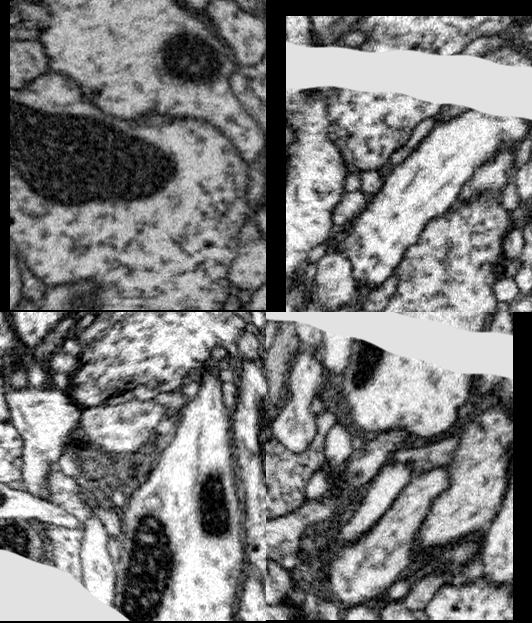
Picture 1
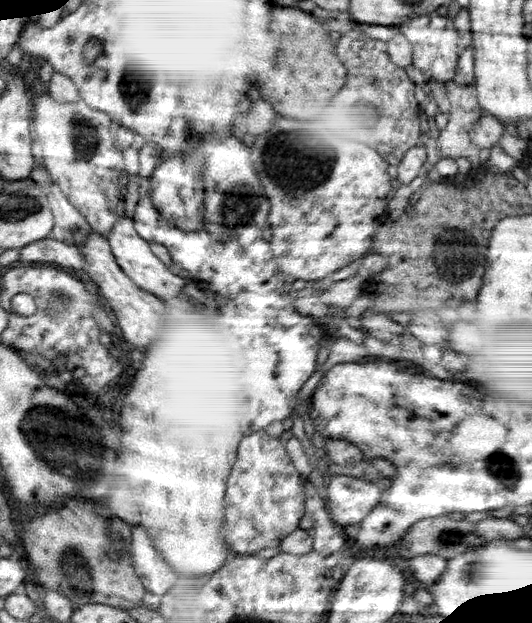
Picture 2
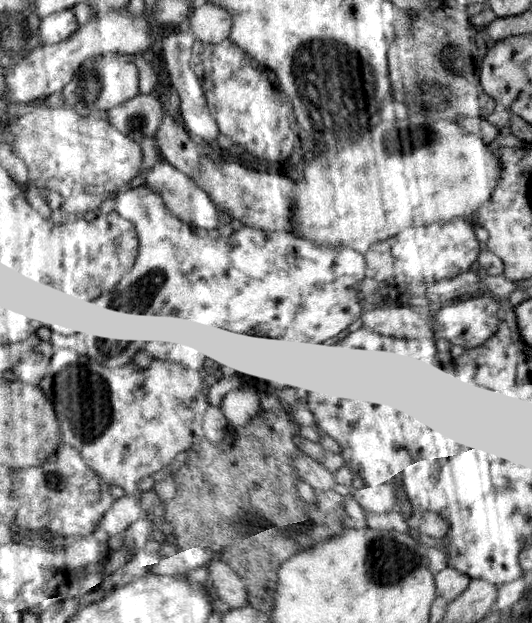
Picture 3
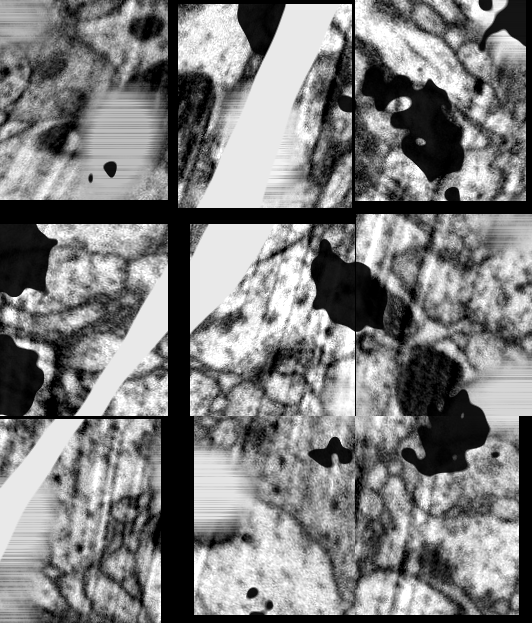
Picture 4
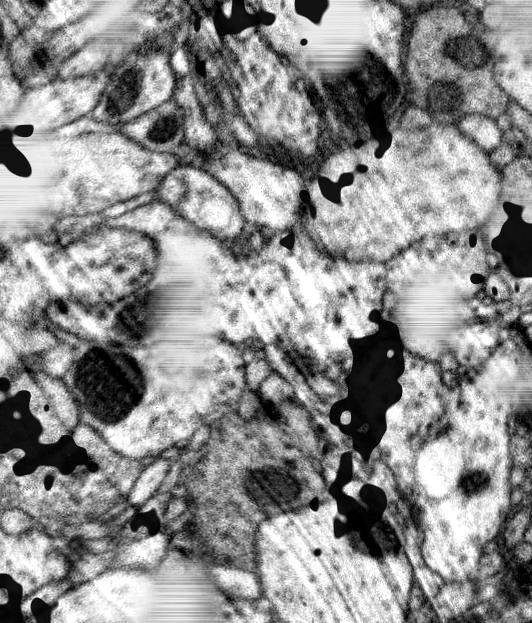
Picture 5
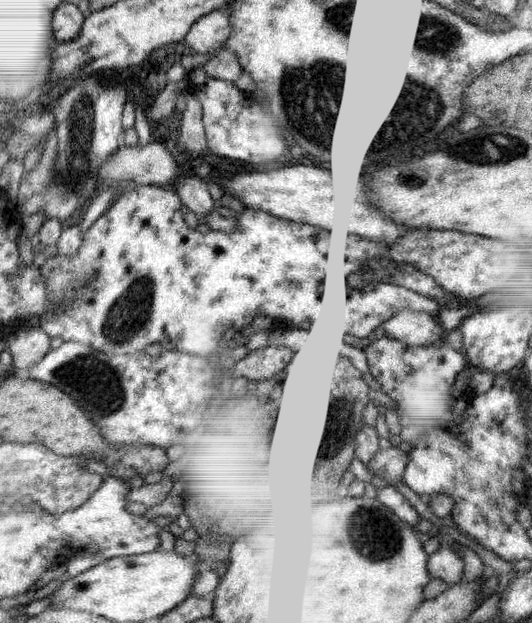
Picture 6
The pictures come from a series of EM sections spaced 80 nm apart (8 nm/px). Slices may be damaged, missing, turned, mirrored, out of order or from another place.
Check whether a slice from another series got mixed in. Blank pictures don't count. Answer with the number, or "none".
1

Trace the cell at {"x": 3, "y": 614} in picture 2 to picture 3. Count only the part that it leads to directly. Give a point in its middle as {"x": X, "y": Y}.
{"x": 505, "y": 1}

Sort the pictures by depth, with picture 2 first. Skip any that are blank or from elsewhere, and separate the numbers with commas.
2, 5, 3, 4, 6

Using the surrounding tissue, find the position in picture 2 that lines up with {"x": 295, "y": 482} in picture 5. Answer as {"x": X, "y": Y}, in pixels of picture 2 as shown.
{"x": 453, "y": 276}

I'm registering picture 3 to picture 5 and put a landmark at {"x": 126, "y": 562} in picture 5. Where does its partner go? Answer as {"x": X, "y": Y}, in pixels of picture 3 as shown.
{"x": 157, "y": 576}

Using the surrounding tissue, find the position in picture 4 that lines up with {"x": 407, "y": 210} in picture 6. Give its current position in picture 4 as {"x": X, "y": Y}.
{"x": 112, "y": 230}

